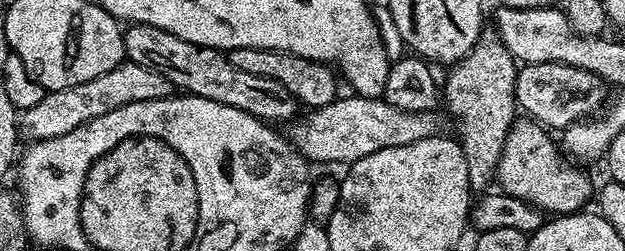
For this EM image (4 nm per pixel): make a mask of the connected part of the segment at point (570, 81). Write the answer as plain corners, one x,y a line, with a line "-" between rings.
554,62
522,65
517,71
515,84
518,107
533,121
557,132
564,131
565,127
581,121
582,118
598,113
607,102
605,90
607,91
606,83
599,76
583,68
571,68
567,64

